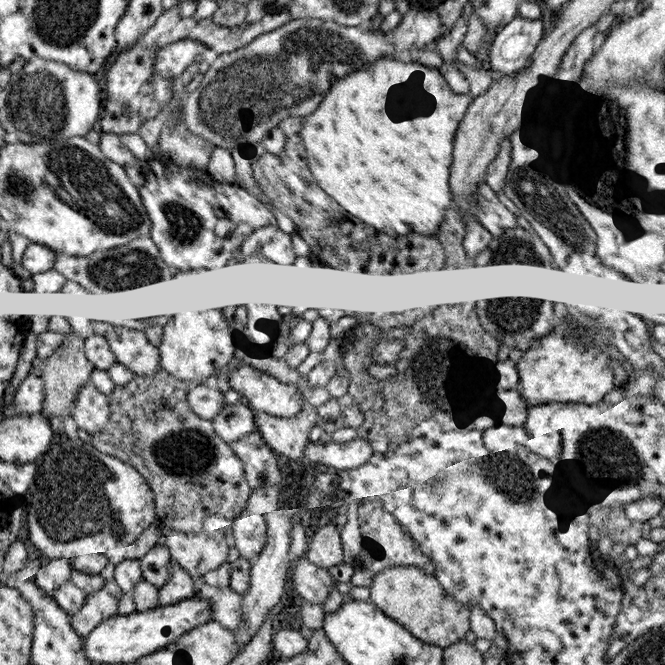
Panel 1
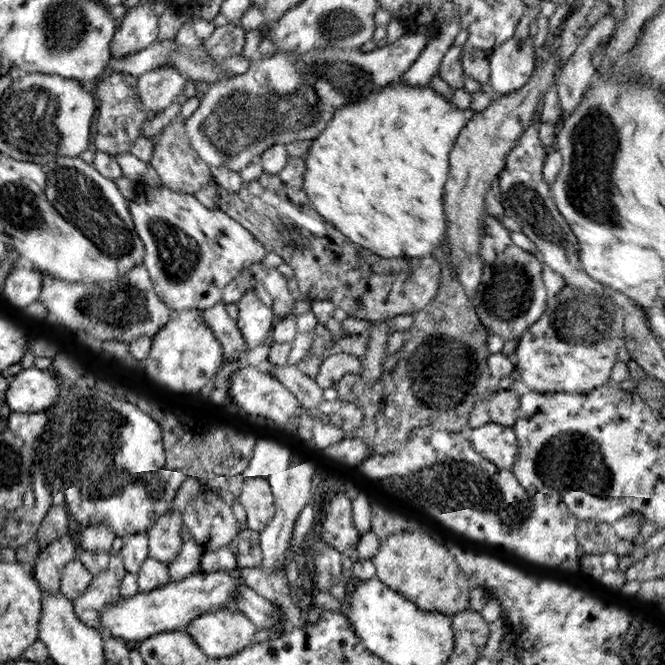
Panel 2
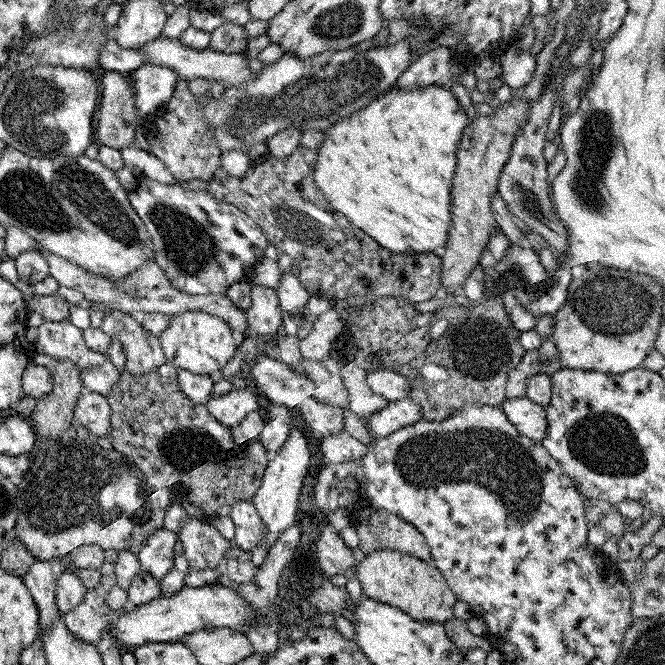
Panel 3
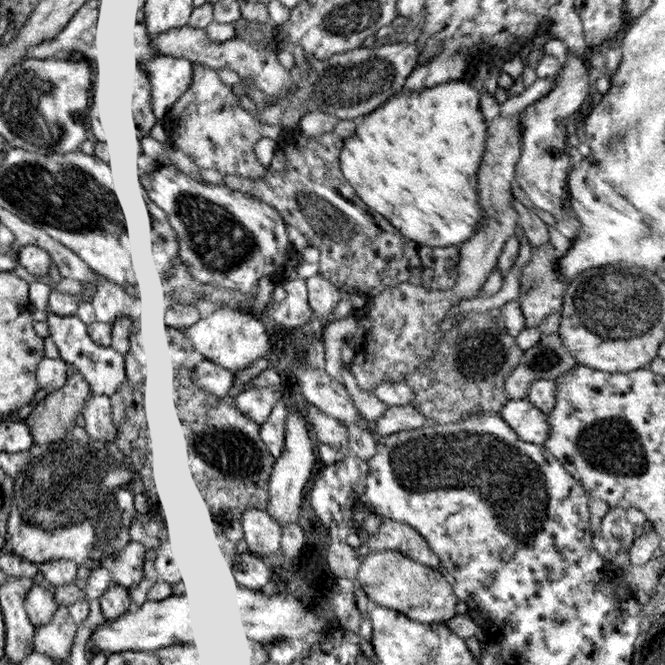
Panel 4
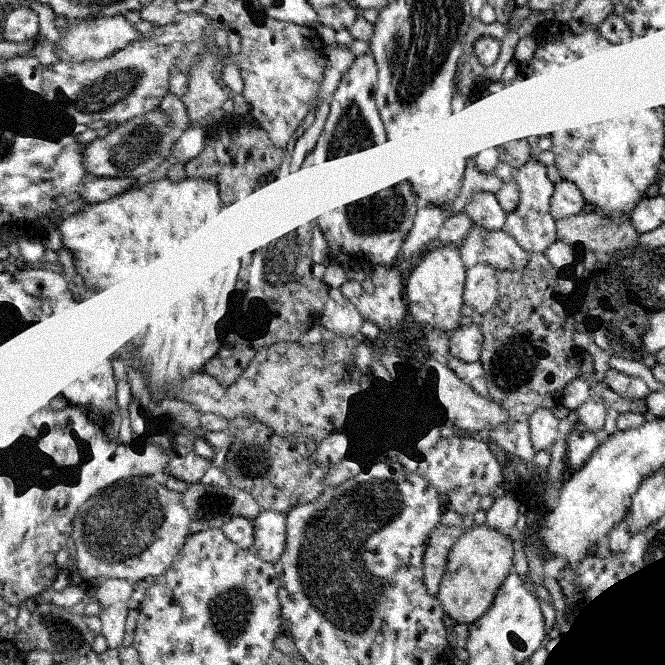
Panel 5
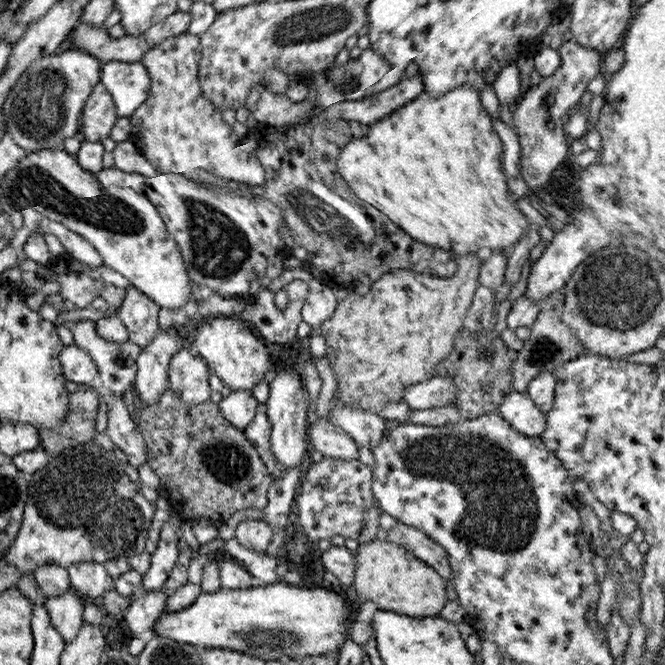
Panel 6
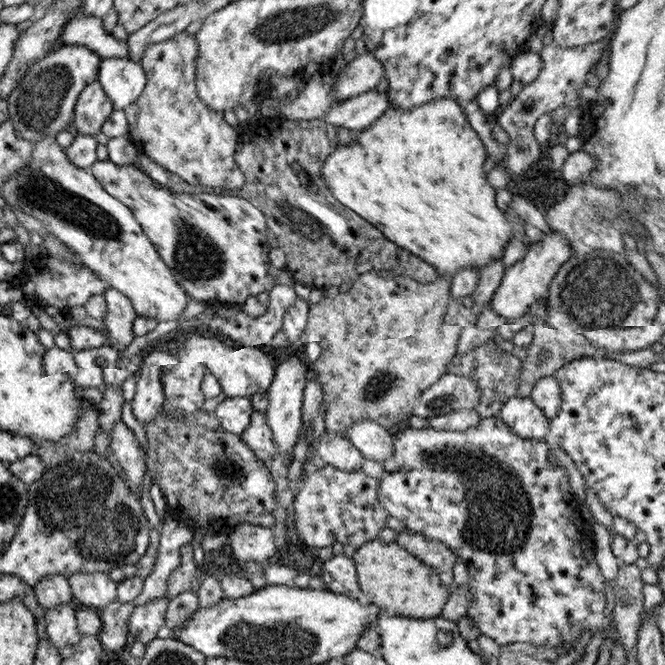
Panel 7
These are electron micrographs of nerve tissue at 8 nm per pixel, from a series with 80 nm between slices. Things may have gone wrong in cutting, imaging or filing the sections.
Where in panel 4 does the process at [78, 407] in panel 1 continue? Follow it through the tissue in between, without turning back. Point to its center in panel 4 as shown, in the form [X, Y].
[98, 412]

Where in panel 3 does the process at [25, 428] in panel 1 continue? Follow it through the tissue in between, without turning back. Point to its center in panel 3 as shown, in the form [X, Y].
[15, 437]

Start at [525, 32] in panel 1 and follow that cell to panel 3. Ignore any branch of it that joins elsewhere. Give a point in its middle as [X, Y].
[518, 68]

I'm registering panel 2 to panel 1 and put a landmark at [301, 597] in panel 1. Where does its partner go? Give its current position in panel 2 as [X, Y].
[309, 572]

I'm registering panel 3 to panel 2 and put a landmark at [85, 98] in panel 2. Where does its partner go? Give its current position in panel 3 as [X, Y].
[91, 94]

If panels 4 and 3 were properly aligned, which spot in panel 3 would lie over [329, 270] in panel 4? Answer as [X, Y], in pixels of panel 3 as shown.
[300, 278]

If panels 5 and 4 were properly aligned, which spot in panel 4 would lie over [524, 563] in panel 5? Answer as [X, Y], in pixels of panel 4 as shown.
[364, 612]

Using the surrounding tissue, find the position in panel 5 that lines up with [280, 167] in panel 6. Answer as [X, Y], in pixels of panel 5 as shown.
[256, 151]

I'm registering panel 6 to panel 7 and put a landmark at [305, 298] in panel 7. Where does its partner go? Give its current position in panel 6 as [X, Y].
[326, 292]

